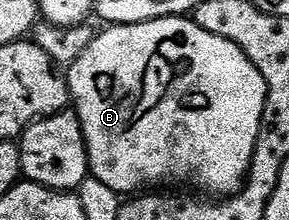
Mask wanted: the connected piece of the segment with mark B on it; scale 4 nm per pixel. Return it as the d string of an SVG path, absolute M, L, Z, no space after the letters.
M187 16L159 17L153 21L143 21L133 25L109 24L104 30L97 32L92 41L78 55L73 65L67 66L66 80L68 95L74 106L76 118L80 121L80 130L84 133L84 142L88 148L88 167L91 176L97 177L106 187L110 187L121 195L136 195L141 191L148 191L151 185L160 185L163 181L173 181L176 185L192 184L194 188L204 193L213 193L216 199L227 199L233 193L240 192L252 168L252 156L258 143L260 134L260 120L264 118L264 104L268 101L268 84L266 79L248 60L246 54L234 43L222 39L218 35L210 35L202 27L198 27L195 20Z

